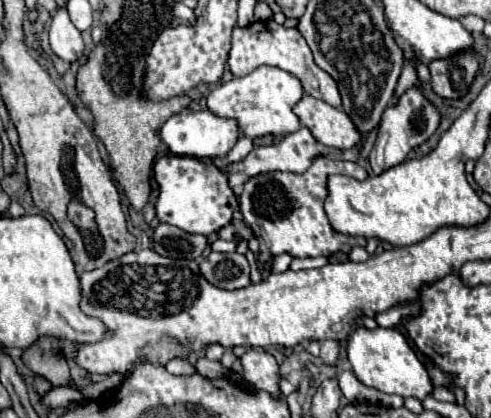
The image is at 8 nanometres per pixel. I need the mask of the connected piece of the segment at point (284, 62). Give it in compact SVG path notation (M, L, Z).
M274 20L254 22L246 28L238 28L238 26L234 28L234 32L232 32L232 50L230 50L230 58L228 58L230 72L234 76L246 76L262 64L276 66L276 68L282 68L282 70L294 74L296 78L300 78L304 90L310 96L314 96L318 100L324 100L334 108L342 108L342 98L340 98L336 82L332 80L332 76L328 72L324 72L322 68L316 66L310 46L306 44L306 40L302 38L302 34L296 28L284 28L284 26L276 24Z

